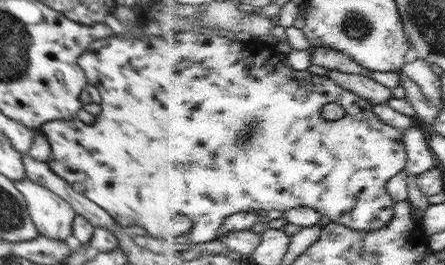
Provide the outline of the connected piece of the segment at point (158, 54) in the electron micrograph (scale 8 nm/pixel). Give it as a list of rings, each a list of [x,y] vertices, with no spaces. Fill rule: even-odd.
[[[180,25],[175,28],[165,28],[158,32],[154,33],[143,33],[140,36],[135,38],[123,38],[122,36],[117,36],[112,34],[108,38],[103,38],[100,40],[95,40],[92,44],[77,58],[77,63],[80,65],[80,68],[85,72],[87,81],[90,85],[93,85],[100,91],[102,96],[102,102],[100,104],[101,112],[96,116],[95,122],[92,124],[84,124],[78,120],[77,117],[70,118],[70,120],[56,120],[48,122],[40,127],[40,130],[44,133],[46,140],[50,140],[51,143],[51,156],[47,164],[52,169],[54,174],[57,174],[60,178],[64,179],[68,184],[72,185],[72,188],[76,192],[82,193],[86,198],[89,198],[92,202],[95,202],[98,206],[102,207],[105,211],[108,211],[116,220],[120,226],[132,226],[132,218],[138,214],[138,218],[142,218],[142,208],[162,208],[162,210],[168,210],[168,216],[174,216],[174,210],[176,210],[176,216],[178,214],[186,214],[194,220],[194,228],[190,234],[186,236],[178,237],[180,242],[190,243],[191,246],[195,249],[199,243],[206,243],[213,240],[217,240],[221,237],[221,231],[224,227],[224,223],[227,221],[228,217],[238,214],[239,212],[252,212],[257,210],[267,210],[269,212],[284,212],[284,214],[293,208],[298,207],[310,207],[316,210],[319,210],[324,216],[328,216],[332,221],[339,222],[340,224],[345,224],[348,228],[358,230],[360,232],[374,232],[374,230],[384,230],[388,228],[389,224],[393,221],[395,212],[396,212],[396,201],[390,192],[388,192],[388,182],[400,174],[402,171],[407,171],[409,155],[407,150],[407,144],[405,142],[405,133],[398,128],[391,126],[384,122],[382,118],[375,111],[374,102],[368,101],[366,98],[359,96],[356,92],[351,89],[346,89],[340,86],[339,82],[336,82],[333,78],[330,78],[326,75],[314,74],[310,70],[296,70],[289,63],[289,54],[285,52],[277,53],[274,49],[274,46],[271,46],[266,43],[261,43],[259,40],[252,39],[250,41],[240,41],[239,39],[232,39],[224,36],[220,36],[218,32],[200,30],[196,27],[190,27],[185,25]],[[338,102],[340,105],[344,106],[347,114],[345,118],[336,119],[336,122],[332,118],[326,115],[326,107],[328,104]]]

